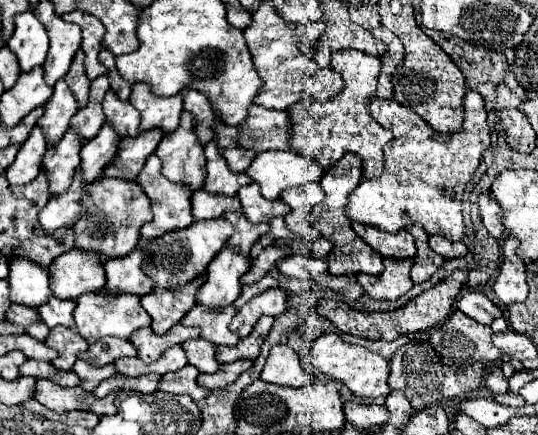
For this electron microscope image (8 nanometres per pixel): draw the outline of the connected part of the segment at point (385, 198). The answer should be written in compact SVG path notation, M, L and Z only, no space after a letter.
M479 93L465 95L463 131L441 135L409 107L393 99L373 99L369 111L379 125L393 131L391 143L385 145L385 169L379 179L363 179L349 195L347 217L375 225L387 233L397 233L407 225L421 225L427 235L441 233L453 241L465 237L463 191L481 163L483 153L491 147L487 127L487 109Z

